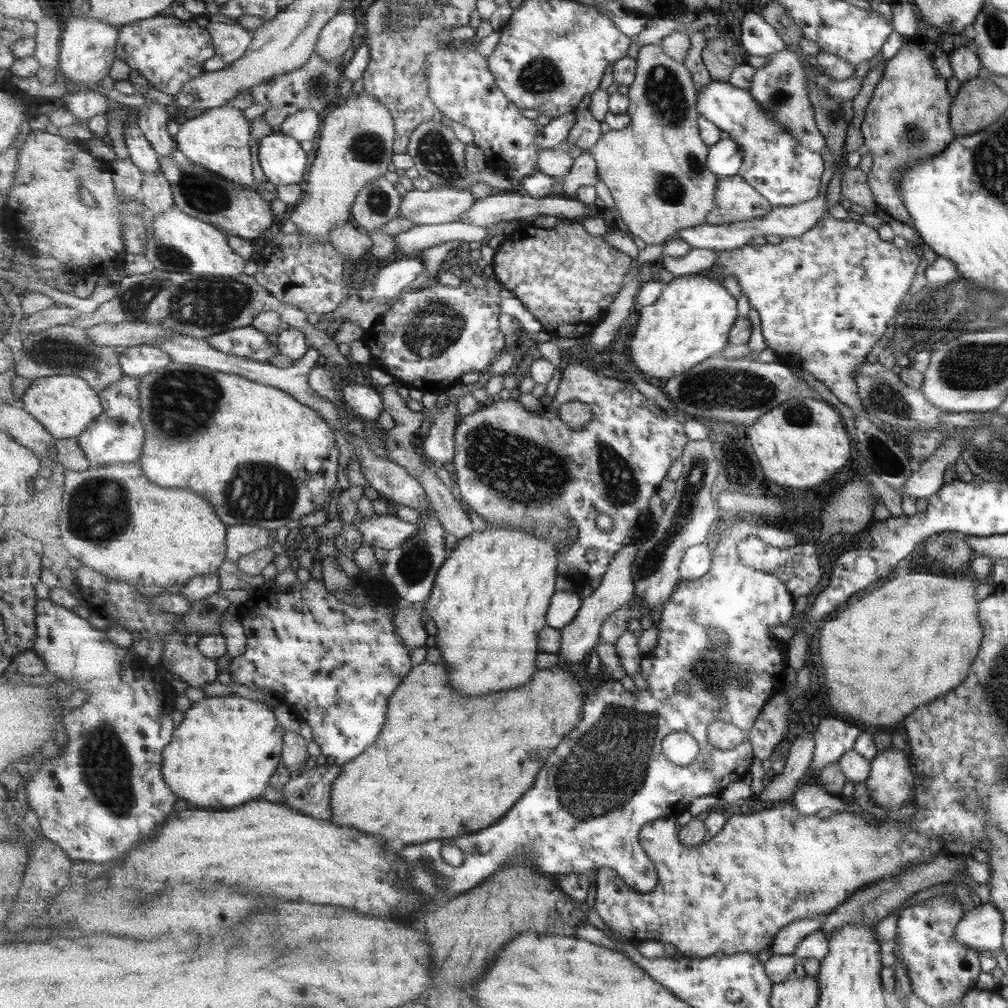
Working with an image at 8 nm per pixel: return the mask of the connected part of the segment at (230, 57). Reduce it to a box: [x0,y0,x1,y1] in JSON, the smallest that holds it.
[204,22,254,73]

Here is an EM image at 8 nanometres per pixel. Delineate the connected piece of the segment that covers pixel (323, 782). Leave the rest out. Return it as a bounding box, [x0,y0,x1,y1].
[281,763,342,821]

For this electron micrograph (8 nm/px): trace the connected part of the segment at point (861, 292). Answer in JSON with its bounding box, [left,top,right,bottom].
[703,216,919,422]

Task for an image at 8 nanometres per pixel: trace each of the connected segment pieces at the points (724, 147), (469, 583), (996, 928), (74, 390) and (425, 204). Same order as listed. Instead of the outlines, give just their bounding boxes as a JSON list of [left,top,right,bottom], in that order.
[[707,137,743,178],[425,524,558,696],[954,902,1004,953],[12,375,104,439],[399,186,477,225]]

